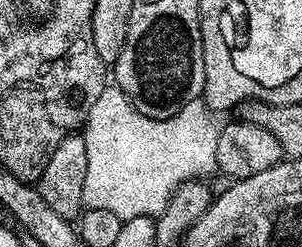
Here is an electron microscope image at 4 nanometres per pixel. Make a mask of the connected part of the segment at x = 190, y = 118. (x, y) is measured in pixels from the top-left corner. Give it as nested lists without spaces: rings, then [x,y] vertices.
[[[115,85],[105,86],[102,97],[94,101],[88,122],[82,134],[86,141],[86,185],[84,186],[84,207],[110,209],[119,219],[133,219],[150,215],[159,217],[166,209],[170,197],[183,183],[191,183],[201,177],[208,177],[217,170],[218,133],[220,127],[215,123],[213,112],[208,110],[203,98],[190,101],[174,117],[155,119],[138,113],[134,104],[120,92]]]

